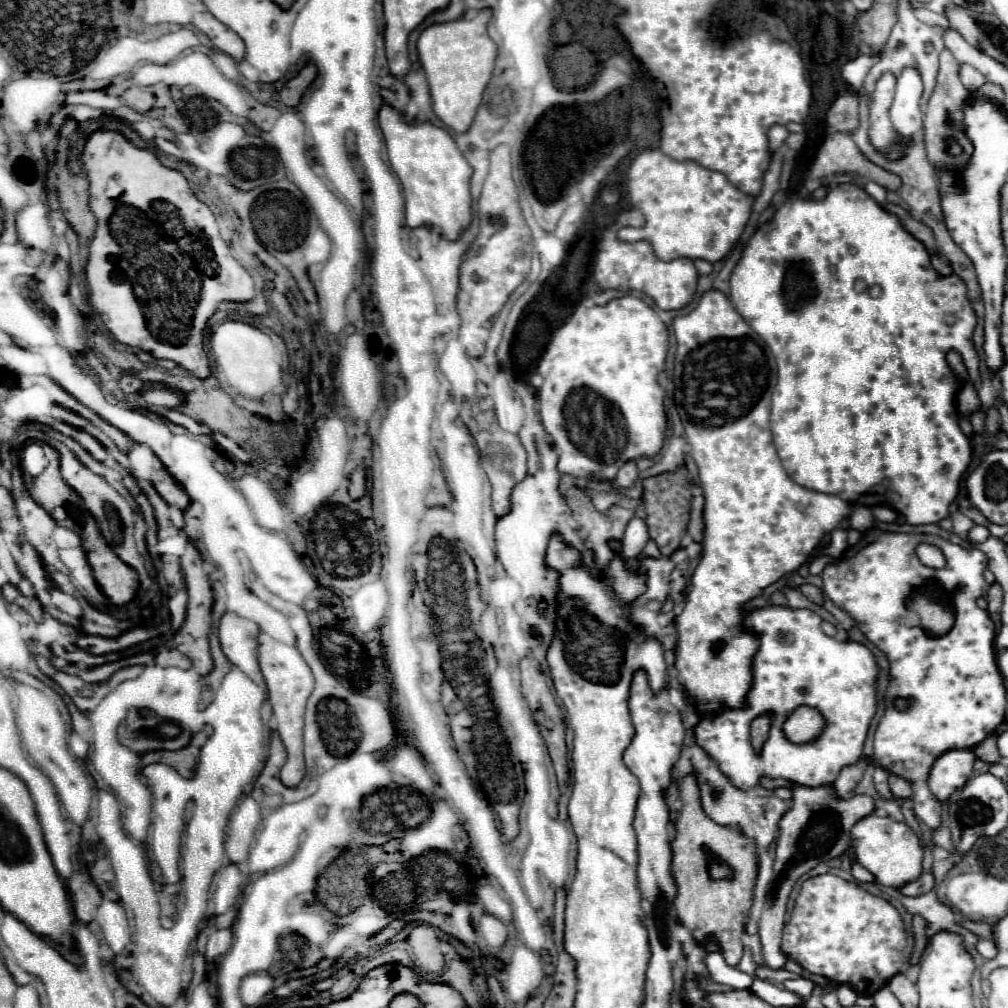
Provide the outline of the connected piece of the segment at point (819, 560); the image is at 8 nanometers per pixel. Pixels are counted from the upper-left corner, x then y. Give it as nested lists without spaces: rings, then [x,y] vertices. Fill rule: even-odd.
[[[818,555],[812,563],[810,563],[810,575],[820,575],[822,571],[824,571],[824,567],[828,565],[828,563],[834,563],[836,559],[832,559],[832,557],[828,557],[828,555]]]

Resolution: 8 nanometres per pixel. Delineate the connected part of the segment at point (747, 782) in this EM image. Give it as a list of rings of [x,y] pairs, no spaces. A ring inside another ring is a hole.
[[[770,605],[770,607],[764,607],[764,609],[748,611],[744,623],[750,629],[754,629],[754,615],[764,615],[762,617],[764,623],[762,623],[762,631],[758,629],[760,647],[758,647],[758,653],[754,655],[754,685],[752,685],[752,691],[748,695],[748,707],[746,709],[722,711],[714,719],[700,719],[700,723],[696,727],[696,743],[720,765],[722,773],[726,773],[732,779],[732,783],[742,791],[748,791],[754,785],[758,785],[762,775],[768,775],[772,779],[784,777],[792,783],[802,783],[802,785],[808,785],[808,787],[818,787],[818,783],[832,783],[838,777],[838,773],[844,765],[856,763],[862,757],[866,731],[868,731],[870,719],[876,713],[876,687],[874,687],[876,675],[878,675],[876,659],[860,643],[838,641],[834,637],[824,635],[822,629],[820,629],[822,619],[810,609],[788,609],[788,607]],[[782,631],[790,631],[794,635],[792,645],[786,645],[786,643],[780,641],[778,635]],[[798,705],[816,707],[816,709],[820,709],[820,713],[826,719],[826,729],[810,745],[792,745],[780,729],[784,719]],[[762,713],[770,713],[772,725],[770,725],[770,737],[764,743],[762,753],[756,755],[752,745],[750,745],[750,723],[756,717],[760,717]]]

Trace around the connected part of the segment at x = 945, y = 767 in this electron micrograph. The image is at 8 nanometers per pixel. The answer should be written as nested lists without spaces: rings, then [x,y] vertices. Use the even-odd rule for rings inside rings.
[[[950,749],[934,761],[928,775],[928,785],[938,801],[948,799],[970,779],[974,771],[974,761],[976,755],[972,749]]]

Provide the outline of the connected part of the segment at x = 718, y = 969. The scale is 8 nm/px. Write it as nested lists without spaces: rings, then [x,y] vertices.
[[[720,951],[706,953],[704,963],[709,979],[715,983],[730,985],[730,987],[736,987],[736,989],[750,989],[750,985],[754,983],[754,977],[752,975],[740,973],[734,967],[726,965],[726,961],[724,961],[724,957],[722,957]]]

